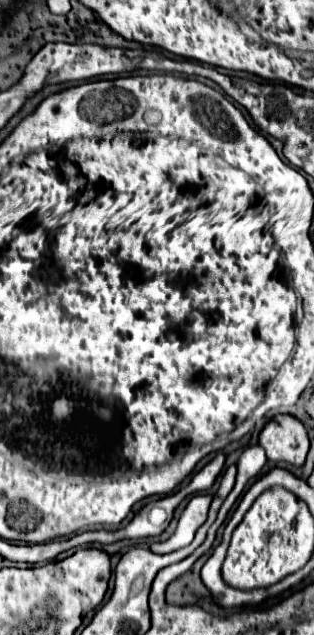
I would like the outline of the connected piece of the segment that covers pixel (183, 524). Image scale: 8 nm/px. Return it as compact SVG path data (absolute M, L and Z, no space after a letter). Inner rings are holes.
M194 495L178 519L178 527L168 541L158 541L150 549L154 553L172 553L192 543L196 529L206 521L212 495Z

